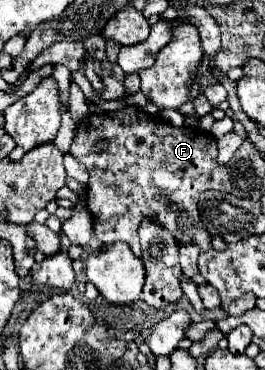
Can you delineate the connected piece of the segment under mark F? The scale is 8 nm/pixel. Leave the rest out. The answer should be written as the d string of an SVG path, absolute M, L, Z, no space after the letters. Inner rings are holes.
M124 106L122 110L116 110L112 114L90 113L81 124L78 124L70 154L76 160L80 160L90 172L90 182L86 186L86 206L94 220L96 238L102 244L112 244L122 240L130 244L136 256L140 256L140 240L136 230L144 218L152 218L158 220L162 226L166 226L180 242L180 246L198 244L202 250L212 248L210 244L212 236L202 226L196 204L198 204L198 196L206 190L230 192L230 174L226 166L220 166L216 162L218 148L216 148L216 140L210 134L200 132L198 128L192 126L174 128L162 122L156 124L142 109ZM100 140L108 142L108 148L104 152L100 152L96 146Z

